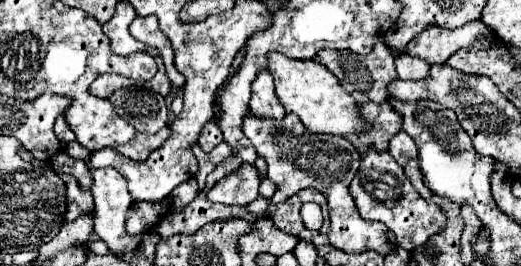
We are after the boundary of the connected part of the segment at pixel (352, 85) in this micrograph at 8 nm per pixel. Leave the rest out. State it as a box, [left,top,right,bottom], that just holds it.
[315,43,397,103]

